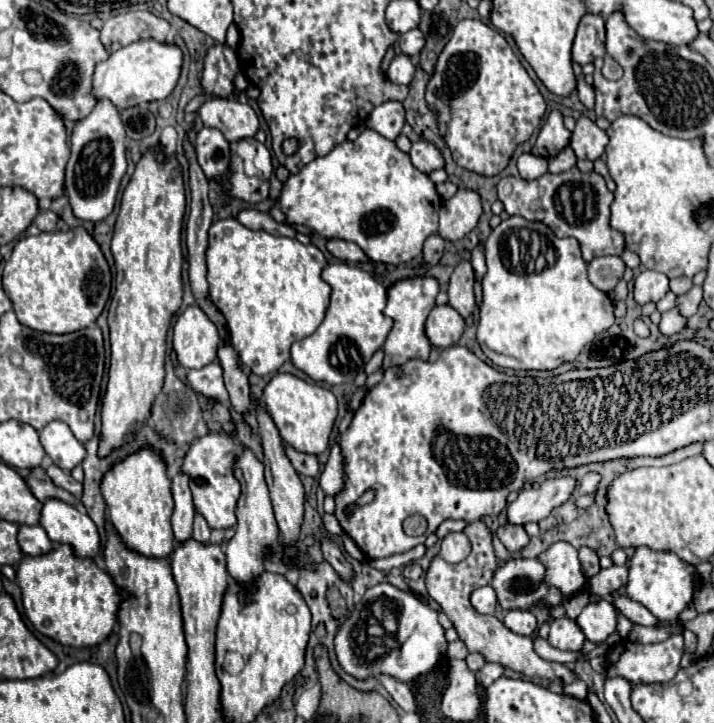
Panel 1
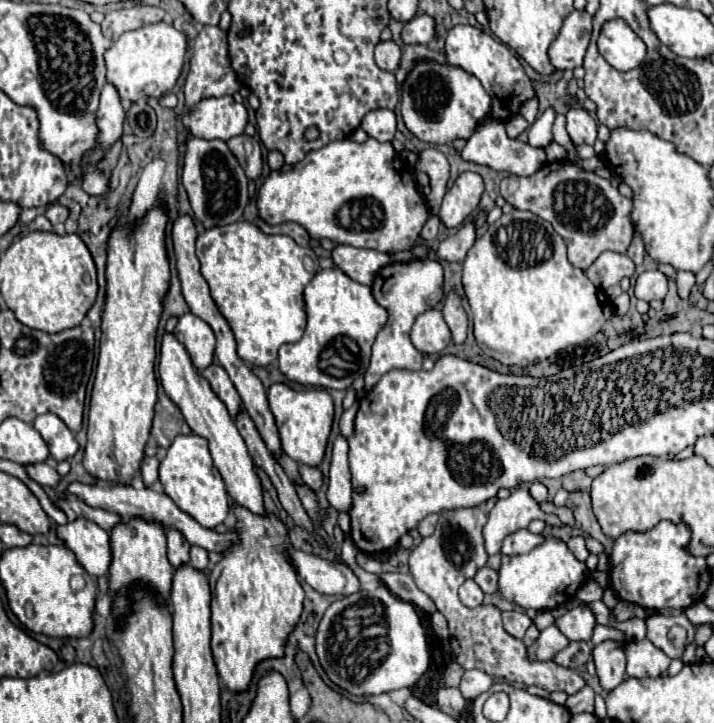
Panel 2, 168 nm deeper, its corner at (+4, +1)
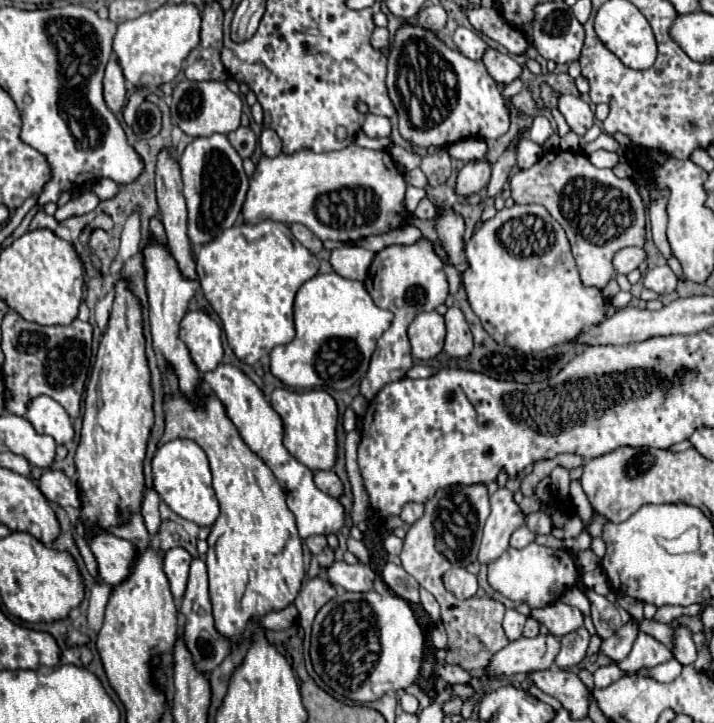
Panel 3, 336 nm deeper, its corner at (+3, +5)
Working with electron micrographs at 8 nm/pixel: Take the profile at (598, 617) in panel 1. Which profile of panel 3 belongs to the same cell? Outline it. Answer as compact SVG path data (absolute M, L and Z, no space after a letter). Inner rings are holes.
M562 601L550 603L548 607L542 607L542 609L534 609L532 617L538 623L546 625L548 631L554 633L556 637L572 633L572 631L576 631L576 629L580 629L584 625L584 617L582 617L580 609L570 607L570 605L562 603Z

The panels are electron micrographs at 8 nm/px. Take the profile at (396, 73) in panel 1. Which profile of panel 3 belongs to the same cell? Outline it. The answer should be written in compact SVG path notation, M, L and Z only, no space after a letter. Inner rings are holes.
M376 27L374 33L372 33L370 43L372 43L374 49L378 49L378 51L386 51L388 45L390 45L390 33L388 33L388 29L380 29L380 27Z

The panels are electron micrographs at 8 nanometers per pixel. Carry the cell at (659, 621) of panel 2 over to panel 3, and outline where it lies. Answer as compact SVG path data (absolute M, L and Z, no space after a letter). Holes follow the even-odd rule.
M678 625L672 627L674 635L672 635L672 643L674 643L674 659L678 659L682 665L694 663L696 661L696 643L692 639L692 631L688 625Z

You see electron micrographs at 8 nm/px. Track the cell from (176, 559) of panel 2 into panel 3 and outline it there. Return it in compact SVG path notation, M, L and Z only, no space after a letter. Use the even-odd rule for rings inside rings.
M184 547L168 549L164 555L164 573L170 581L170 589L176 599L180 599L184 595L190 561L192 561L192 555Z

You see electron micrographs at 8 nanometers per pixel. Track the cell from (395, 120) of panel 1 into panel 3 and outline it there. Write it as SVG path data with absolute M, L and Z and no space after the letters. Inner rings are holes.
M366 113L366 121L362 125L362 131L368 137L390 137L390 121L384 115Z

